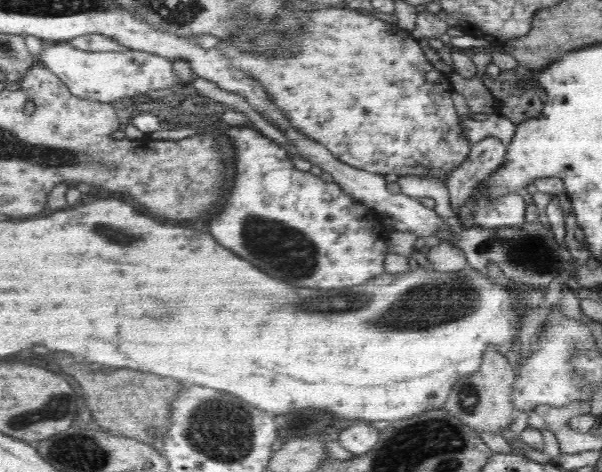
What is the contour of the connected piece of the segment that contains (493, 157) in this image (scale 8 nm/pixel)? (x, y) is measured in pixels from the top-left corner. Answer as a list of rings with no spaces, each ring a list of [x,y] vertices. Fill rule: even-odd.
[[[487,136],[472,145],[467,160],[447,176],[453,212],[457,213],[457,208],[472,196],[473,185],[489,178],[495,168],[501,168],[506,153],[507,145],[495,136]]]

